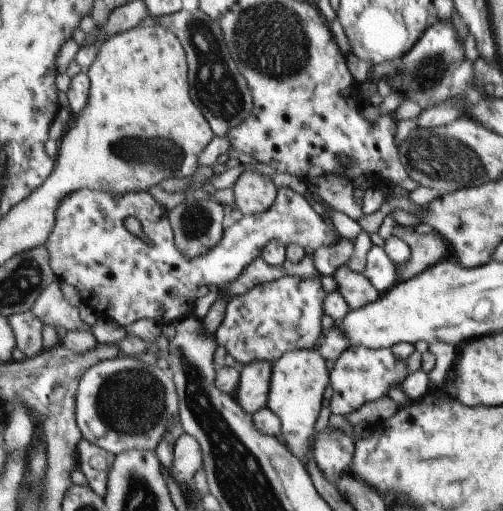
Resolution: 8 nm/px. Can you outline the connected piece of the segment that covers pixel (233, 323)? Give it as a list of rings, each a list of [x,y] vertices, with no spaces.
[[[285,276],[281,280],[261,284],[245,294],[234,296],[227,306],[221,326],[217,329],[215,335],[217,343],[226,348],[236,362],[243,366],[257,361],[272,363],[279,360],[286,352],[312,349],[322,336],[321,318],[325,315],[324,302],[328,296],[321,286],[321,280],[322,278],[303,280],[298,276]]]

